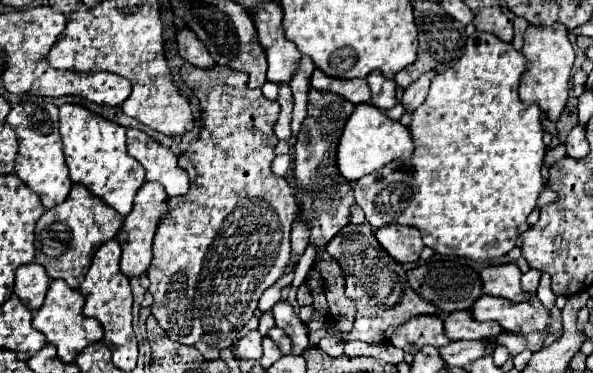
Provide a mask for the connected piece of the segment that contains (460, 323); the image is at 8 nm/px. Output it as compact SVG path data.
M470 309L450 313L444 319L444 329L446 329L446 337L450 337L452 341L496 337L502 331L502 327L496 321L486 321L486 323L476 321Z

